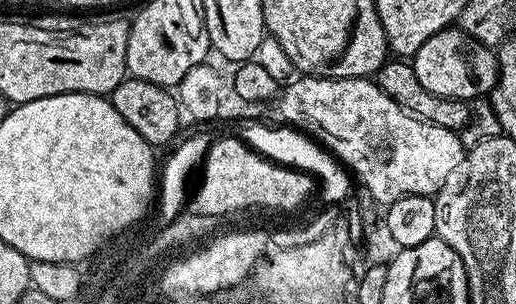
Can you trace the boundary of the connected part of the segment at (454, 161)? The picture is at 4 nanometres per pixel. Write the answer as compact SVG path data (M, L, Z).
M302 74L291 79L281 89L277 104L278 116L282 119L279 121L309 134L318 144L329 149L353 173L356 180L358 175L359 182L370 191L369 199L382 206L392 205L405 196L433 197L438 194L434 192L441 190L442 183L464 164L464 149L459 133L444 130L444 126L430 124L413 116L411 112L405 112L370 78L357 76L334 80L330 76Z

